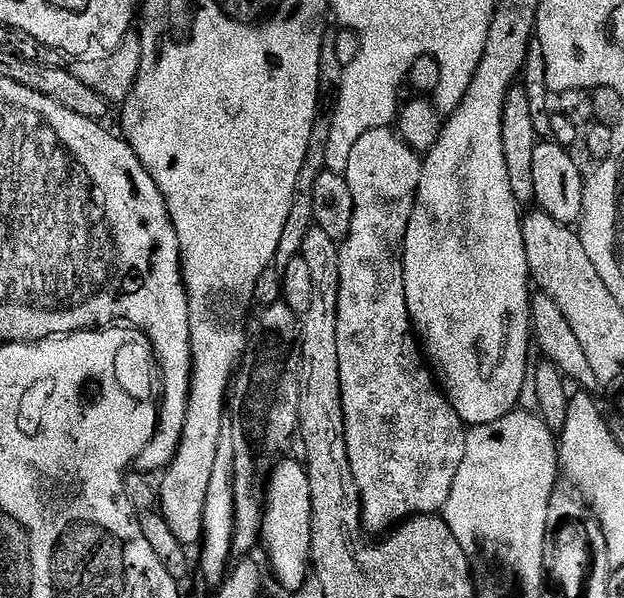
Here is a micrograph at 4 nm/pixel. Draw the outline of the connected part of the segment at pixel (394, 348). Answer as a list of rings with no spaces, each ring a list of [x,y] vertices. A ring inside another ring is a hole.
[[[414,203],[356,204],[351,231],[338,249],[340,277],[336,280],[338,311],[334,315],[334,328],[346,453],[354,484],[362,496],[362,518],[371,532],[385,532],[386,523],[441,512],[450,495],[456,469],[466,452],[464,424],[450,408],[435,376],[427,368],[427,372],[422,368],[424,355],[412,334],[404,289],[402,250],[413,208]]]

